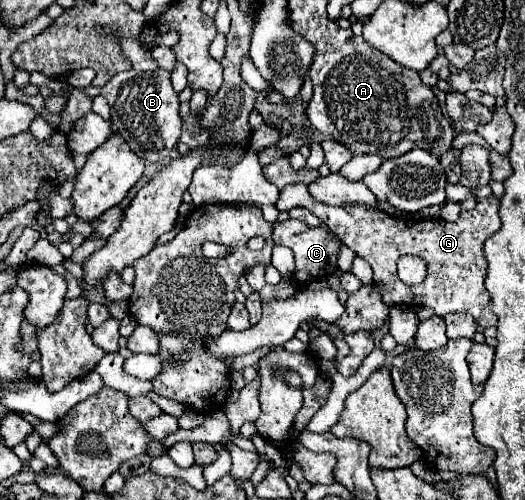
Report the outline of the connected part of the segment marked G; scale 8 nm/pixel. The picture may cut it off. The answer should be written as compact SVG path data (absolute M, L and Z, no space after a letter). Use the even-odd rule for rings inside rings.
M287 185L281 189L277 199L279 211L289 211L293 207L307 207L321 221L341 237L345 245L349 245L361 259L365 259L373 269L373 283L381 293L385 305L409 305L409 307L429 307L435 315L443 317L447 313L465 311L471 313L481 327L497 325L497 315L491 311L491 295L485 291L485 269L487 261L483 257L485 239L501 227L497 209L499 199L485 197L477 199L477 205L471 211L461 211L455 223L447 223L443 219L399 219L387 213L373 213L361 205L323 205L315 203L307 191L307 185ZM401 255L417 255L427 261L427 277L421 285L405 285L401 279L395 279L397 259Z

